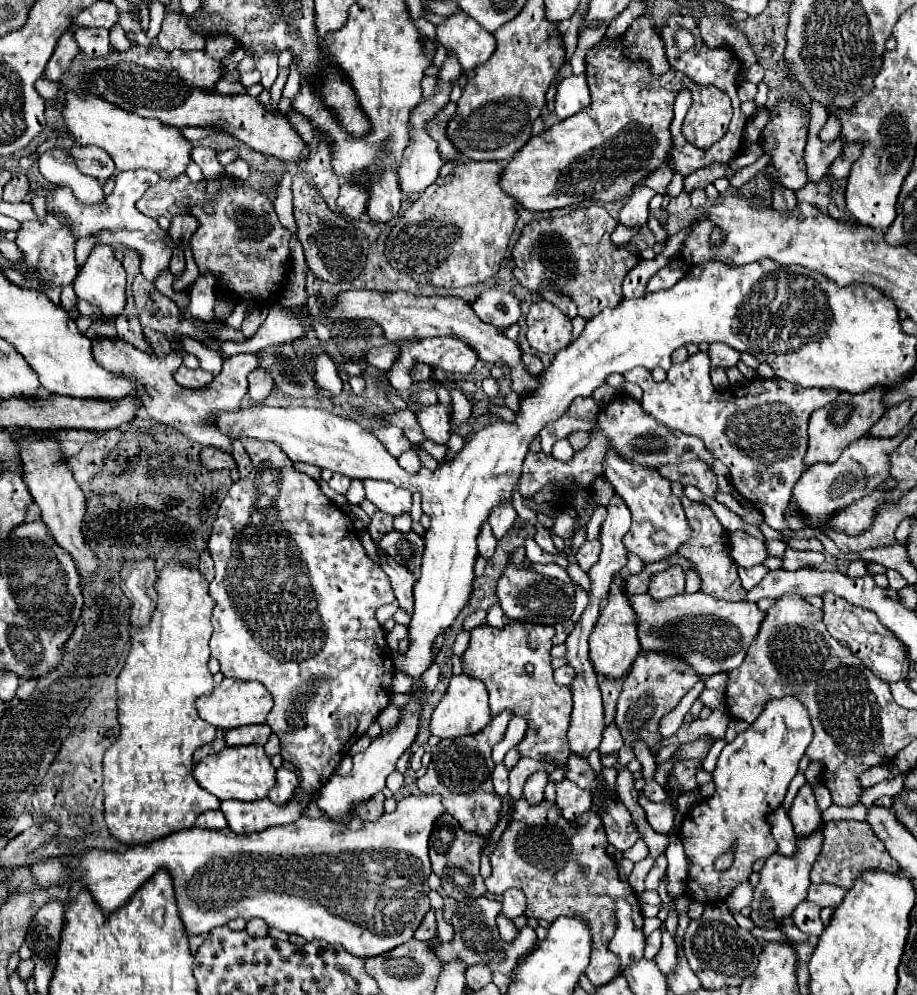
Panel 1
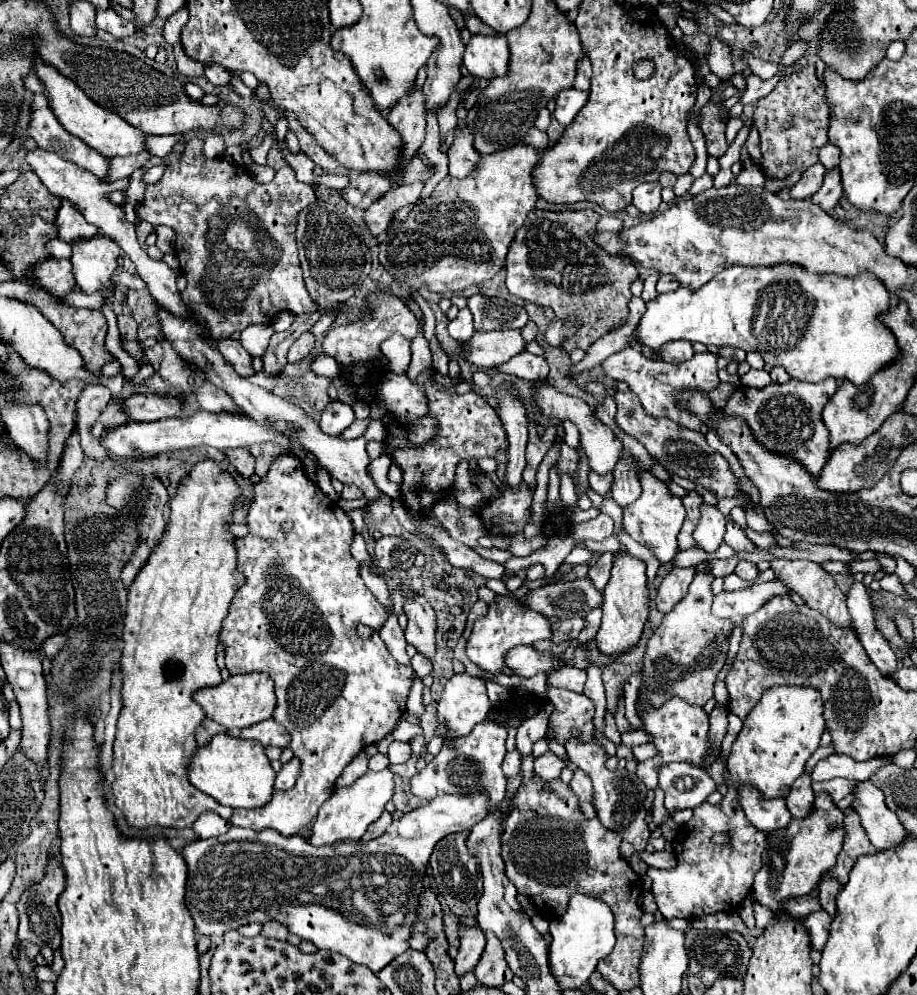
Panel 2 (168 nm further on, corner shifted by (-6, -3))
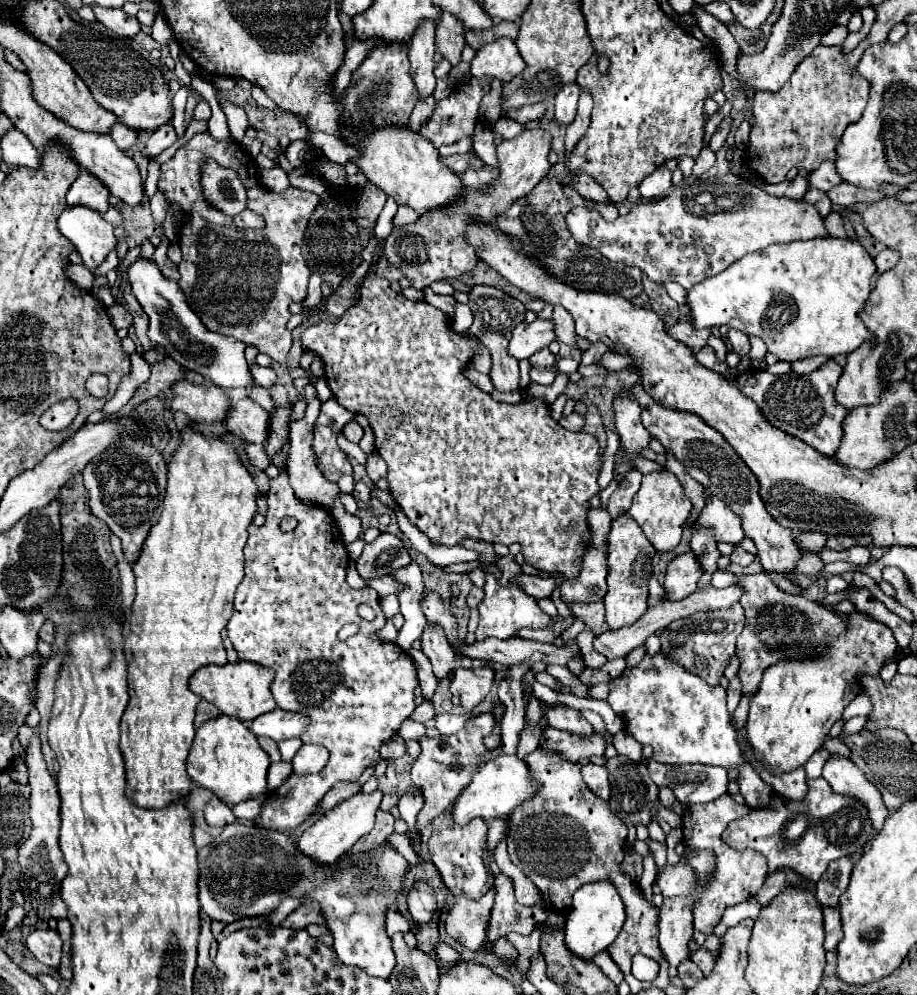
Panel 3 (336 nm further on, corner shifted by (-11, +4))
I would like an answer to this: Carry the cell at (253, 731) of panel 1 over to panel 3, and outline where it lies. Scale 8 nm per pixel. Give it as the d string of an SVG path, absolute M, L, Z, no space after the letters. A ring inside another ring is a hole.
M275 709L265 713L253 721L251 731L261 737L269 737L273 741L283 741L291 737L301 737L309 727L309 717L303 713L291 713L283 709Z

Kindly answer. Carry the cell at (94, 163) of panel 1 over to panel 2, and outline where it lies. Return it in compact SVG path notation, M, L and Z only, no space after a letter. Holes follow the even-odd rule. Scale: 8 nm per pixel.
M136 154L134 158L110 158L110 168L108 168L106 182L114 182L122 176L130 176L134 170L138 170L150 158L152 158L152 154Z

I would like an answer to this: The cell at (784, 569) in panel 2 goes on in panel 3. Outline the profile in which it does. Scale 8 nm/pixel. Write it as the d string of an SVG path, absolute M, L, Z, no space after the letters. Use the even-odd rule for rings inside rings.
M641 385L631 387L631 393L639 399L641 405L641 421L645 429L651 433L651 437L659 439L665 449L669 449L687 469L687 473L697 479L707 493L719 497L723 503L731 507L735 515L741 517L743 521L743 533L745 537L753 539L757 547L757 557L765 571L775 571L775 573L789 573L793 571L795 563L799 561L799 551L793 543L793 533L787 527L779 527L775 519L765 511L765 505L759 497L759 481L755 479L753 471L731 451L731 445L727 445L727 439L719 435L713 427L703 423L697 415L685 413L685 411L675 411L675 409L665 409L653 401L647 391L643 391Z

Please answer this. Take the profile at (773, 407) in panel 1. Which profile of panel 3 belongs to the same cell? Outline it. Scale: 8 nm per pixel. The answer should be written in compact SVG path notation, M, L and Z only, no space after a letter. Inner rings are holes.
M831 359L809 375L771 375L767 371L753 369L735 377L735 385L741 393L757 403L761 413L777 429L805 441L823 455L835 455L839 441L843 437L841 423L847 415L847 409L835 401L835 387L841 377L841 367Z

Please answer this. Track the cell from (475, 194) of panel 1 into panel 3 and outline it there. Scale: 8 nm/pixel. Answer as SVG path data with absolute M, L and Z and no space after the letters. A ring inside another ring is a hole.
M531 129L523 131L513 139L501 141L497 147L499 157L499 179L485 189L485 193L475 193L471 189L463 191L463 197L443 211L425 211L421 219L413 225L405 225L399 229L393 229L385 243L385 257L391 265L399 267L401 273L409 279L411 287L425 289L433 281L445 281L455 279L463 273L469 273L479 257L471 245L465 243L465 227L473 219L483 219L485 223L495 223L495 211L501 211L507 207L507 203L513 203L519 197L529 195L529 191L549 173L551 165L547 161L547 155L551 151L551 135L545 129Z

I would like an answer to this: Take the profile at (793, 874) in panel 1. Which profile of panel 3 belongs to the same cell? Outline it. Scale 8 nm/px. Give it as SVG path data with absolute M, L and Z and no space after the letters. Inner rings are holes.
M809 779L807 783L809 791L801 801L771 795L771 803L767 807L751 809L745 817L731 821L727 831L723 833L727 845L739 851L743 851L743 847L759 851L769 863L769 873L777 871L779 867L789 867L813 883L817 883L825 873L829 861L851 855L859 847L865 847L873 833L867 807L853 797L835 793L825 779ZM799 815L805 817L805 833L799 839L789 841L785 831L789 823L793 823Z

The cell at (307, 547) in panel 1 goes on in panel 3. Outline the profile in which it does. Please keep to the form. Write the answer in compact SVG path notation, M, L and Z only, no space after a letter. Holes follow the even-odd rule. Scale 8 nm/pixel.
M281 469L279 477L277 477L277 479L271 479L269 485L271 485L271 487L269 487L269 495L267 495L267 499L269 499L267 521L265 521L265 525L261 525L261 527L255 527L255 525L249 527L249 539L247 539L247 545L245 545L245 577L243 577L243 581L239 583L237 593L235 593L235 607L233 607L233 615L231 615L229 623L227 623L227 637L231 639L231 643L233 643L233 647L235 647L237 655L239 655L239 659L243 659L243 661L253 661L253 663L259 663L259 665L269 667L269 669L275 671L275 679L273 679L273 683L271 683L271 693L273 693L273 697L275 697L279 709L297 711L297 713L303 713L303 715L311 717L309 731L305 731L303 737L301 737L303 743L319 743L319 745L327 747L329 753L331 753L329 763L325 765L325 769L323 769L321 773L317 773L317 775L299 775L297 779L287 779L277 791L269 793L267 803L263 805L263 811L259 813L259 819L255 819L255 825L261 825L261 827L267 827L267 829L291 831L291 829L299 827L299 825L309 817L309 813L321 803L321 799L325 797L325 793L327 793L335 783L339 783L339 781L357 781L357 779L361 777L361 773L363 773L369 765L373 765L373 763L377 765L377 763L381 761L381 753L379 753L381 745L383 745L385 741L389 741L391 737L395 737L399 725L401 725L401 723L413 713L413 709L415 709L413 699L415 699L415 687L417 687L419 683L417 683L417 671L415 671L415 665L413 665L413 659L409 657L409 653L405 653L405 651L403 651L399 645L395 645L395 643L381 643L381 641L373 641L373 639L369 637L371 631L383 629L383 625L385 625L387 619L385 619L385 615L383 615L383 611L381 611L381 607L379 607L379 595L375 595L375 589L367 587L367 589L361 591L361 589L349 587L349 583L347 583L347 579L345 579L345 567L347 567L347 563L349 563L349 557L347 557L347 551L345 551L345 543L341 541L341 535L339 535L339 529L337 529L335 519L333 519L323 507L319 507L319 505L315 505L315 503L299 501L299 499L295 497L291 485L289 485L289 475L287 475L285 469ZM281 517L295 517L295 519L299 521L299 525L297 525L291 533L287 533L287 531L283 531L283 529L279 527ZM361 603L367 603L369 607L373 607L373 611L375 611L375 619L373 619L373 621L363 621L363 619L357 615L357 605L361 605ZM345 623L357 623L357 625L359 625L359 633L357 633L355 637L349 637L349 639L339 639L339 637L337 637L337 631L339 631Z

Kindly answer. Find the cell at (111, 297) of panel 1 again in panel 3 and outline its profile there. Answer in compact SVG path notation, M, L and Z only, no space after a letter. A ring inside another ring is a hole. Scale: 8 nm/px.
M85 205L65 207L57 219L57 229L77 247L89 271L95 271L117 245L113 225L99 211Z

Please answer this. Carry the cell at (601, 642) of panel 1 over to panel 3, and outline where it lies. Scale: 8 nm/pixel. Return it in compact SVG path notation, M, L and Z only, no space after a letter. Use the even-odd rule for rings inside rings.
M627 513L615 517L611 521L611 533L609 533L609 575L607 585L609 591L603 599L605 603L605 619L611 629L619 629L625 625L635 623L643 611L647 611L647 597L649 597L649 577L653 573L653 557L657 555L655 547L649 543L649 539L643 535L641 527L629 519Z

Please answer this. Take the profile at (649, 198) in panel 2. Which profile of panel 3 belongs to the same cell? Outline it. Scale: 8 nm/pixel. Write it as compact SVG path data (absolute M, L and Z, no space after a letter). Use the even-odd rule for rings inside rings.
M663 165L657 171L653 171L653 175L643 179L643 183L639 185L639 191L643 199L657 199L657 197L663 197L671 189L671 185L673 185L671 171Z

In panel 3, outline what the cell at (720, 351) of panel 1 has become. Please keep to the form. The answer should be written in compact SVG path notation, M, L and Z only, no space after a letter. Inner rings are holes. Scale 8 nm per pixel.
M729 329L727 335L729 335L729 339L731 339L731 345L733 345L733 351L735 351L735 353L739 353L741 357L749 353L749 337L747 337L747 335L743 335L743 333L737 331L737 329Z

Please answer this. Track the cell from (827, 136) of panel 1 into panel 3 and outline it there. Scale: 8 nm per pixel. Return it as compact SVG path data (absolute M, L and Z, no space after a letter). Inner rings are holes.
M821 163L815 171L809 173L809 189L819 189L819 191L829 191L831 187L839 185L841 177L835 171L833 163Z

